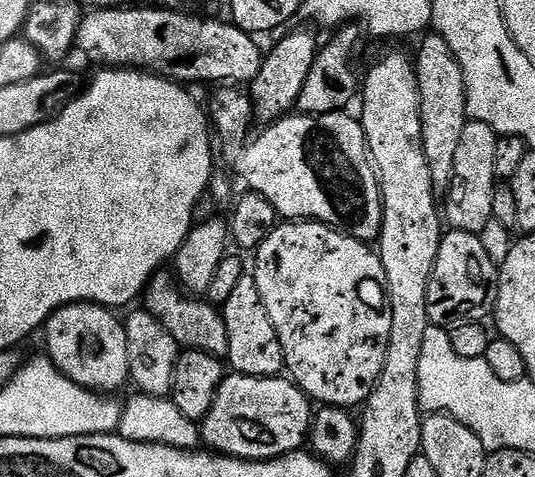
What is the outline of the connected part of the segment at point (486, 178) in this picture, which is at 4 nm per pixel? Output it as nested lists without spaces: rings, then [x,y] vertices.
[[[470,119],[461,132],[460,143],[453,158],[453,176],[446,191],[447,204],[443,206],[448,227],[458,232],[478,235],[492,219],[493,194],[497,177],[493,170],[494,151],[497,150],[498,133],[487,123]]]

